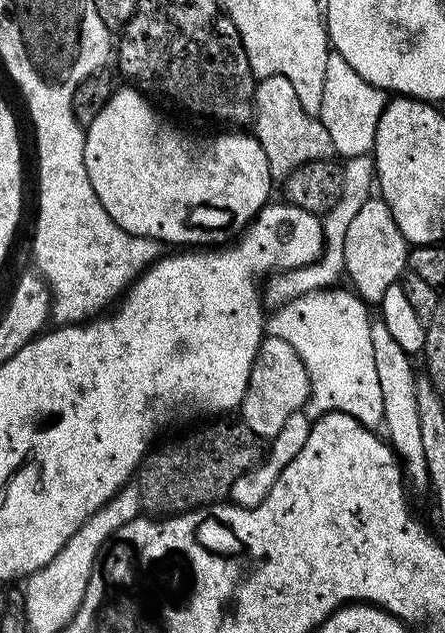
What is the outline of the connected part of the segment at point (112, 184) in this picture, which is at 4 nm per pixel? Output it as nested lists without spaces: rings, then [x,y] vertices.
[[[132,86],[129,87],[123,88],[122,91],[115,92],[114,95],[102,105],[101,112],[99,112],[98,115],[90,121],[90,123],[87,123],[87,130],[85,132],[85,164],[87,165],[87,177],[91,181],[91,189],[95,189],[95,197],[99,197],[99,205],[103,205],[103,209],[107,209],[107,217],[111,217],[111,221],[115,221],[115,225],[119,225],[119,229],[123,229],[127,233],[131,233],[132,235],[142,235],[148,239],[157,239],[163,245],[169,245],[169,243],[185,243],[181,245],[188,245],[193,249],[213,249],[218,245],[225,245],[230,241],[236,240],[238,236],[240,236],[245,230],[245,228],[249,226],[256,215],[265,207],[266,204],[270,202],[271,197],[269,197],[269,190],[275,186],[273,174],[267,165],[267,153],[263,153],[263,145],[259,145],[257,136],[252,133],[246,133],[241,129],[229,129],[226,130],[226,135],[213,135],[210,137],[210,139],[196,139],[195,136],[188,135],[188,133],[185,131],[180,131],[180,129],[177,128],[175,124],[168,123],[168,121],[165,119],[160,119],[160,117],[157,116],[156,109],[153,108],[152,105],[140,95],[142,92],[140,90],[134,89]]]

